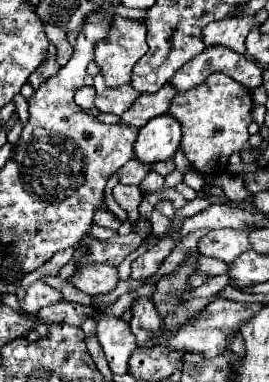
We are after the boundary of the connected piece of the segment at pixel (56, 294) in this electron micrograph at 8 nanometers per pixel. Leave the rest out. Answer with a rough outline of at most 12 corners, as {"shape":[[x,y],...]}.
{"shape":[[41,280],[33,282],[19,306],[35,314],[61,302],[63,294]]}

